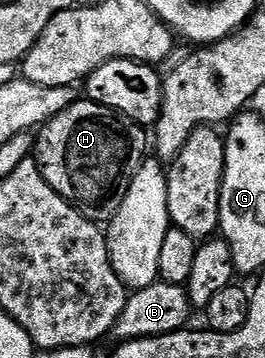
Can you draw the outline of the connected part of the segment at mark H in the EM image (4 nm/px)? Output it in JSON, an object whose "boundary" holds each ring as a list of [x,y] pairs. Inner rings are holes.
{"boundary":[[[77,99],[66,111],[41,125],[34,137],[34,156],[40,173],[58,196],[71,201],[86,219],[107,223],[122,207],[138,167],[146,160],[150,137],[145,126],[128,120],[110,107]]]}

